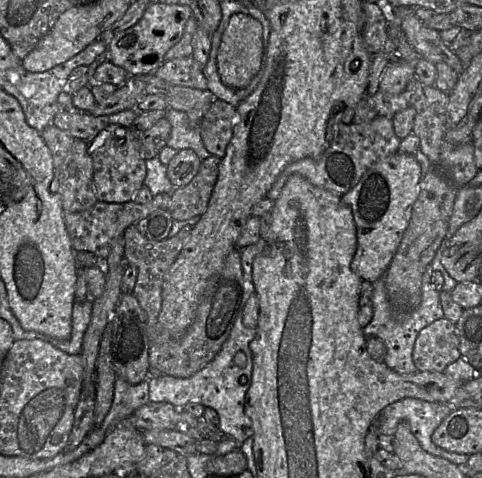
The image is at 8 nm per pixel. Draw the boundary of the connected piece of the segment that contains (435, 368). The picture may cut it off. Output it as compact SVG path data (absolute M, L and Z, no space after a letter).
M446 318L422 329L413 350L418 372L445 372L447 366L461 358L457 328Z

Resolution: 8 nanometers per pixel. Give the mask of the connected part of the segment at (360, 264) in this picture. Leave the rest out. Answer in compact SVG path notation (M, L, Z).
M397 152L371 166L359 183L342 196L343 203L352 209L357 228L357 250L351 269L363 281L374 283L389 268L410 224L422 178L416 156Z

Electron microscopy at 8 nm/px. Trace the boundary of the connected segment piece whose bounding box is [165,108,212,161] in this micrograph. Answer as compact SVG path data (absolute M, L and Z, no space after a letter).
M168 108L165 118L171 125L170 137L167 146L177 151L193 150L201 161L212 156L204 146L199 126L193 126L187 113Z

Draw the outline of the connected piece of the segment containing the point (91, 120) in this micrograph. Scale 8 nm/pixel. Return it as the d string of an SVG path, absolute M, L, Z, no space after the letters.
M61 110L53 119L53 125L75 139L91 143L110 124L109 116L92 116L78 110Z

